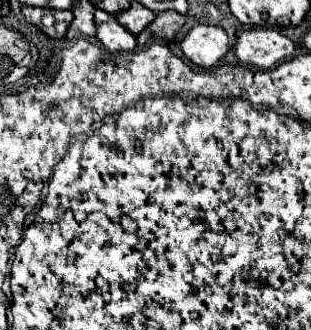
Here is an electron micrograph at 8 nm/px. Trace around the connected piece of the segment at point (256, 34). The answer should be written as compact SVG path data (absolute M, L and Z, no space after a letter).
M253 28L243 30L233 46L235 56L249 66L269 70L279 62L287 60L295 50L295 44L273 28Z

